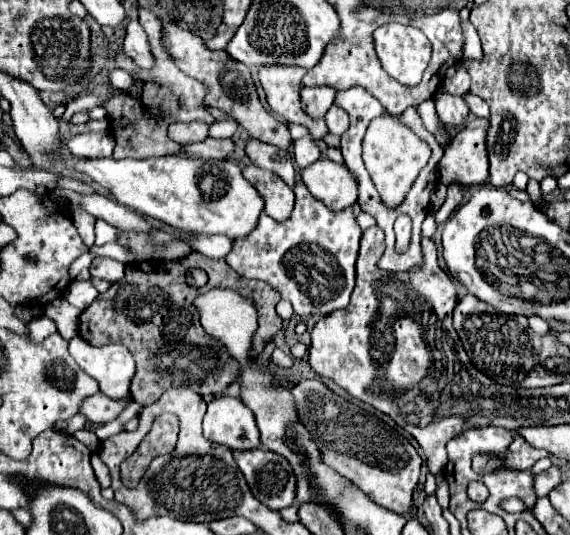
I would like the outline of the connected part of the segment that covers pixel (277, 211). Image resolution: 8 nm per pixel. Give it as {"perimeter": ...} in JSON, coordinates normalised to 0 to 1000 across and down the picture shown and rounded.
{"perimeter":[[[449,308],[428,316],[428,331],[449,350],[456,368],[463,372],[463,398],[481,413],[498,413],[512,402],[516,391],[516,357],[474,320],[460,320]]]}

